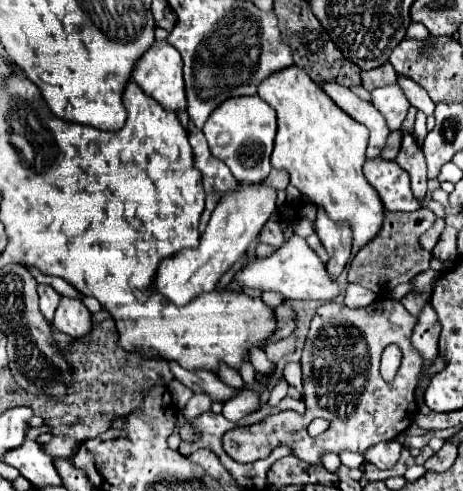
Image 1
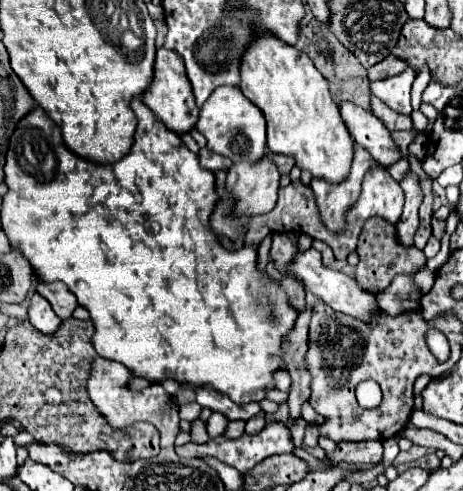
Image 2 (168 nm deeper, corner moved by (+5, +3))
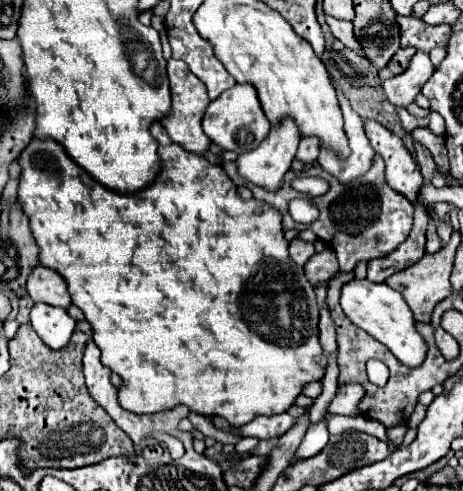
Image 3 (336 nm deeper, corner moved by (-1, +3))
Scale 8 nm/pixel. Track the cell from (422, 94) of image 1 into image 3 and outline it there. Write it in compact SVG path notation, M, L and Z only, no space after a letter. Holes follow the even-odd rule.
M430 112L428 114L428 120L430 120L430 124L428 124L428 128L436 134L436 136L442 136L444 134L444 118L438 114L438 112Z

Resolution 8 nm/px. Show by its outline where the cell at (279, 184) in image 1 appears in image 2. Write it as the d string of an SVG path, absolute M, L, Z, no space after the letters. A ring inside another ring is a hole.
M270 154L272 156L272 160L276 162L276 166L278 166L278 170L280 170L280 174L288 174L290 170L292 170L292 166L294 166L294 158L290 158L290 156L282 156L282 154Z

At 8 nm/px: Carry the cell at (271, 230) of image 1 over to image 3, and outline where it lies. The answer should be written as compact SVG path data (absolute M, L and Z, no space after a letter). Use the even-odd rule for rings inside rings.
M296 238L296 240L290 242L288 252L290 252L290 260L292 260L296 266L304 266L304 264L308 262L308 258L314 254L314 246L312 246L310 242L306 242L306 240Z

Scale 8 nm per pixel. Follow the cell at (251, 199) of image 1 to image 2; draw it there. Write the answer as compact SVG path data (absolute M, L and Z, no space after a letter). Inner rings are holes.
M268 154L254 164L232 164L228 170L228 190L236 196L234 216L266 214L276 204L280 172Z

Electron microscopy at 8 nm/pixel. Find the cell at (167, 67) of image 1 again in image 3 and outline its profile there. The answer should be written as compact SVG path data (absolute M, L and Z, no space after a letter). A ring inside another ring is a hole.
M170 58L168 60L168 78L170 78L170 94L172 94L172 108L168 112L168 116L164 116L162 120L162 126L166 128L168 136L180 144L182 148L186 148L188 152L196 152L196 154L202 154L210 140L208 136L204 134L202 130L202 116L204 116L204 110L206 106L210 104L208 100L208 94L206 94L206 88L204 88L204 82L194 76L190 72L190 68L182 62L182 60L176 60L176 58Z

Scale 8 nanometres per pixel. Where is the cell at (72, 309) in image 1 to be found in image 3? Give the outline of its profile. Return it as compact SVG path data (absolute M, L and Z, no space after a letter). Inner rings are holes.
M38 264L28 276L26 290L34 302L44 302L64 310L72 306L72 298L68 294L68 288L62 276L50 268L44 268L42 264Z

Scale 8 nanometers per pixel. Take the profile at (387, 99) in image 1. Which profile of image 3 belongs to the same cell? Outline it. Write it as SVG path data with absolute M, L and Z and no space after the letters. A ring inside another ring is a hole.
M416 52L406 72L382 82L388 102L402 106L402 108L410 106L414 102L414 98L420 94L422 84L432 76L432 72L434 72L434 66L432 66L428 54Z

